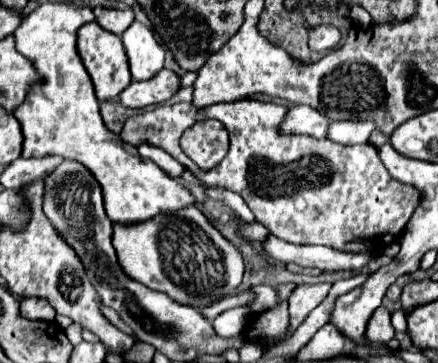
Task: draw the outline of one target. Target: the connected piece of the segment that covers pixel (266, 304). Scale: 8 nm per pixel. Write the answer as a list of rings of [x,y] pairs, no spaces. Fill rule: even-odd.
[[[257,286],[257,288],[253,288],[253,290],[255,290],[257,298],[255,298],[253,304],[249,304],[251,310],[259,312],[259,310],[263,310],[263,308],[273,308],[275,304],[279,304],[279,296],[275,294],[273,288],[269,288],[269,286]]]

